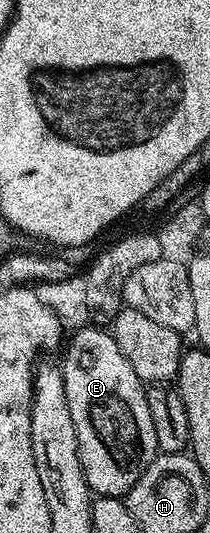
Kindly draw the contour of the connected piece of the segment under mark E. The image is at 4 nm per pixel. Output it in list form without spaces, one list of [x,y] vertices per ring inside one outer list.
[[[84,327],[72,340],[69,338],[68,352],[62,358],[62,370],[64,373],[64,384],[66,385],[66,401],[70,405],[70,417],[74,421],[74,433],[78,433],[78,457],[82,461],[82,469],[84,476],[88,482],[88,490],[100,497],[123,497],[134,485],[134,481],[138,481],[138,477],[142,477],[144,472],[158,454],[156,446],[156,438],[154,437],[154,421],[150,421],[150,405],[148,404],[148,392],[145,384],[138,377],[138,373],[134,373],[134,365],[130,365],[130,361],[126,361],[126,357],[122,353],[122,349],[118,349],[118,341],[112,335],[111,330],[100,327]]]

